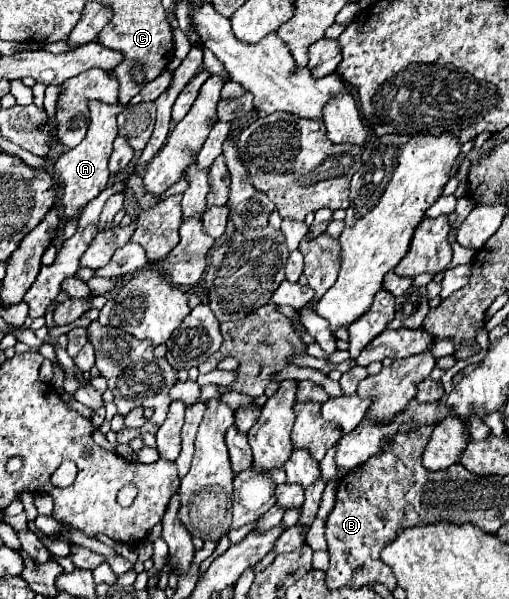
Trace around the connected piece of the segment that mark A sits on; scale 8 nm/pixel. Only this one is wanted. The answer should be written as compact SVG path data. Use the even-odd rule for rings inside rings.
M89 102L89 110L91 110L91 122L89 122L89 130L87 136L83 138L83 142L67 152L63 152L57 160L55 160L55 174L59 180L59 186L63 190L61 194L61 206L63 206L63 218L65 220L73 220L77 218L83 208L87 206L89 200L93 200L105 186L109 180L109 170L107 170L107 160L109 154L113 150L113 140L117 138L117 114L123 110L121 104L103 104L103 102Z

